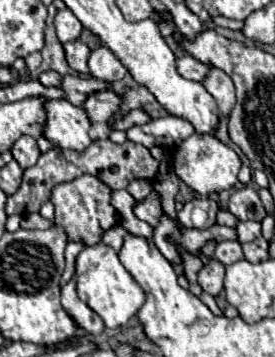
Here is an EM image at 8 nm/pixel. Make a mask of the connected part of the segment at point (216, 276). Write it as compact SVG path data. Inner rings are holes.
M207 259L203 269L199 271L199 285L205 293L217 297L223 289L223 277L225 277L225 265L217 259Z

